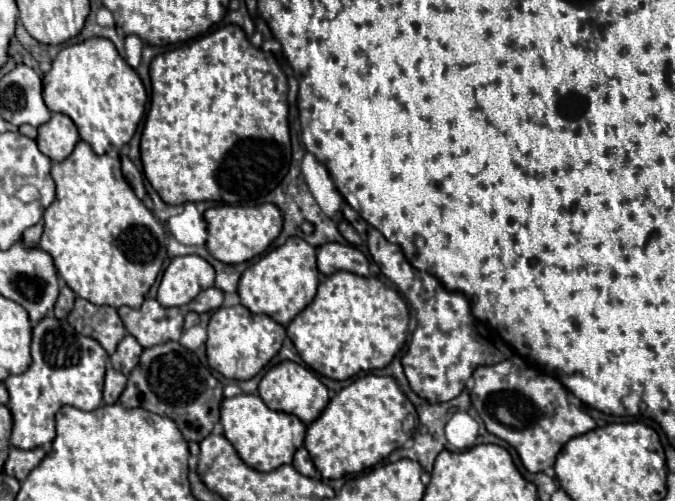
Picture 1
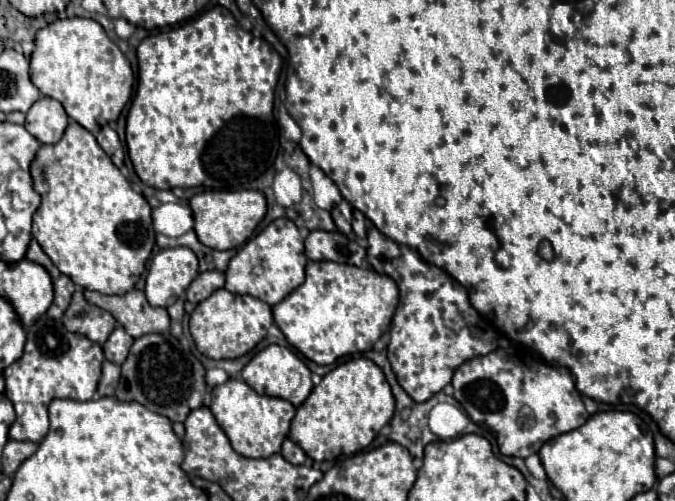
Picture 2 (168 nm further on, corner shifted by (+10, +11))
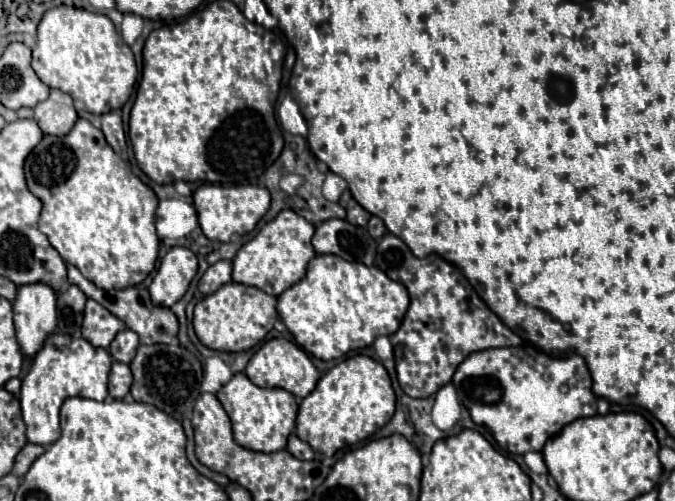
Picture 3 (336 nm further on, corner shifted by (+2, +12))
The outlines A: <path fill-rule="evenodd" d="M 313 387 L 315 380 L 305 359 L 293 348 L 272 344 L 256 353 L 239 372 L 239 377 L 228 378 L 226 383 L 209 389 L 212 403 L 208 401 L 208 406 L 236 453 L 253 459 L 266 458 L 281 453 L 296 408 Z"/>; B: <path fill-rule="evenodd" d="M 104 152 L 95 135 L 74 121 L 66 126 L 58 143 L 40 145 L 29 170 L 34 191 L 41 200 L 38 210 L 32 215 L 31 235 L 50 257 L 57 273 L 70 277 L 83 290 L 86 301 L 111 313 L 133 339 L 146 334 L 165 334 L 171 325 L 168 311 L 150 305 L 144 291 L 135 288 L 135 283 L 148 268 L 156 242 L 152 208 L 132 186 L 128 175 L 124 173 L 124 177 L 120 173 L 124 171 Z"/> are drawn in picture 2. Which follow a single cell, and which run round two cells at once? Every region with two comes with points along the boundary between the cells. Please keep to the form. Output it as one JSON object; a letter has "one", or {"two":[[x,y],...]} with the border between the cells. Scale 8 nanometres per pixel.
{"A":{"two":[[239,377],[259,394],[285,398],[295,408]]},"B":{"two":[[135,288],[131,288],[121,294],[104,294],[95,290],[83,290]]}}

